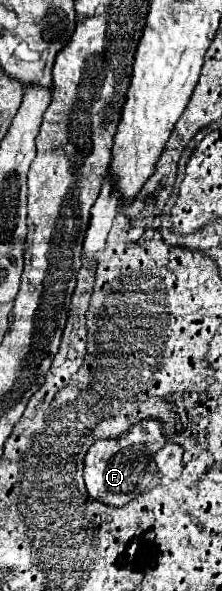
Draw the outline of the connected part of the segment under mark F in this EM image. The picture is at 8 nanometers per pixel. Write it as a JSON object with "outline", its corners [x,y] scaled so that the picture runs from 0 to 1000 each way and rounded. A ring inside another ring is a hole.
{"outline":[[[653,707],[518,741],[428,745],[383,772],[383,822],[401,839],[491,856],[563,856],[617,843],[707,802],[707,785],[689,775],[743,748],[734,711],[716,707]]]}

